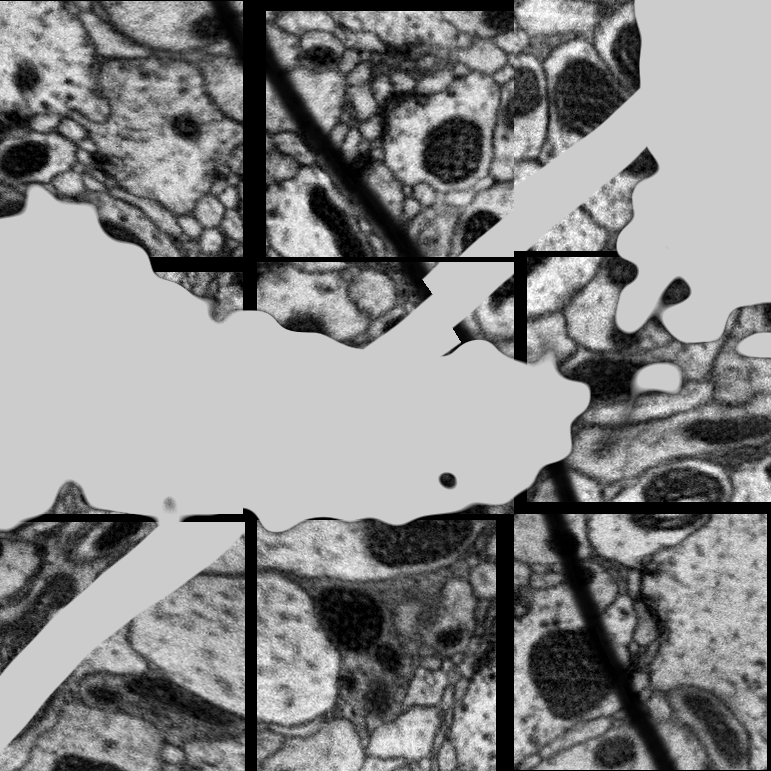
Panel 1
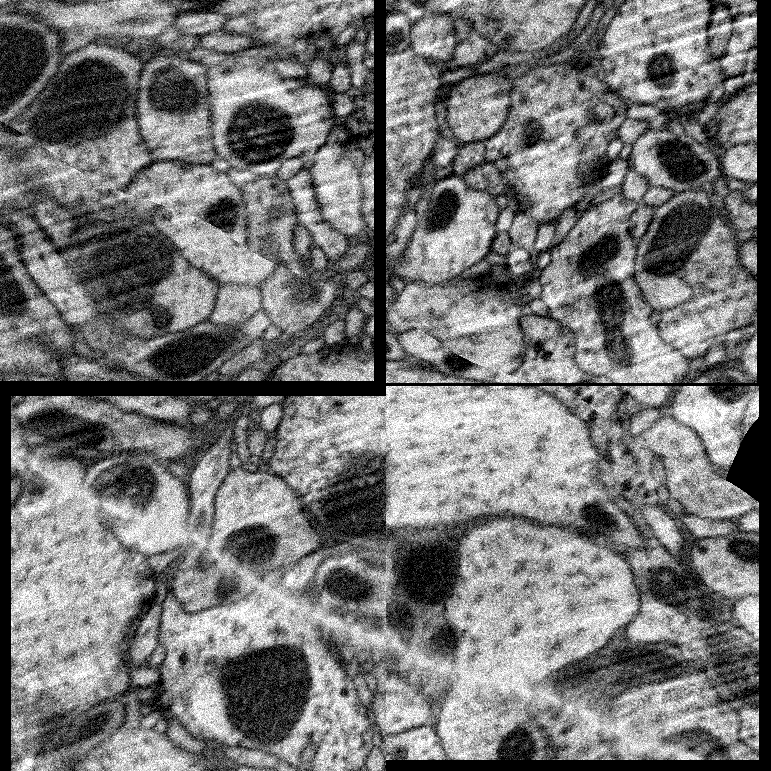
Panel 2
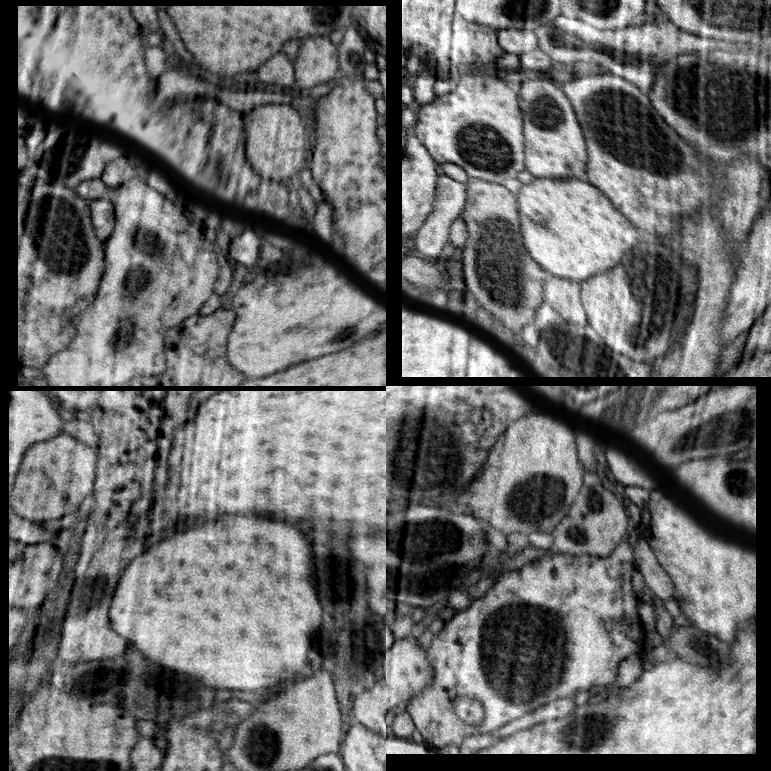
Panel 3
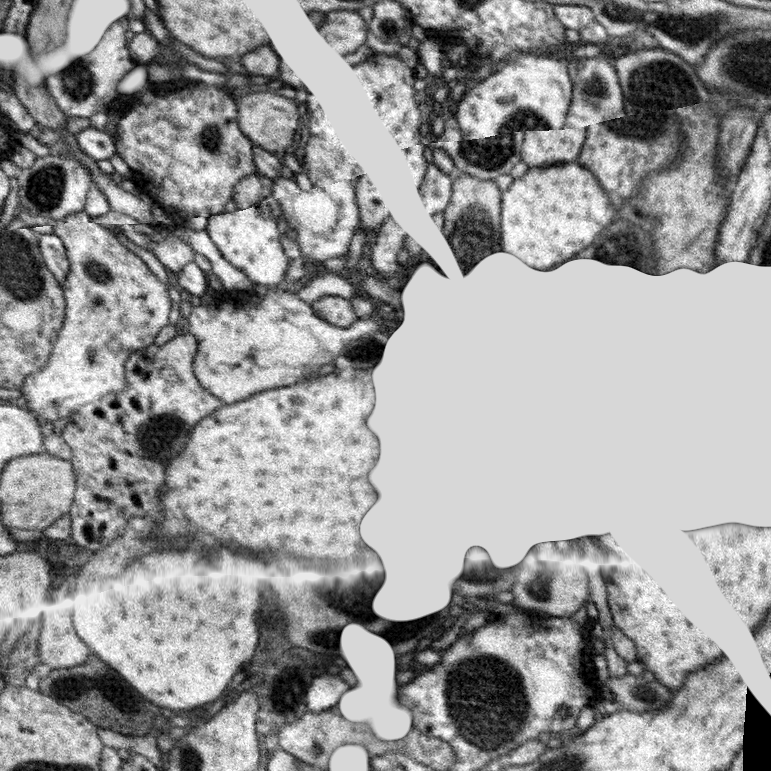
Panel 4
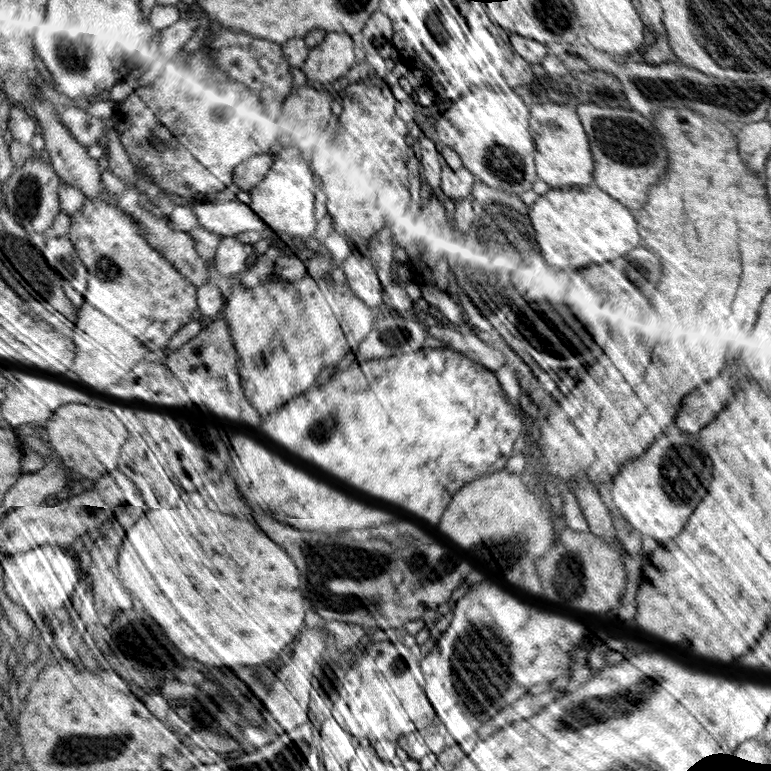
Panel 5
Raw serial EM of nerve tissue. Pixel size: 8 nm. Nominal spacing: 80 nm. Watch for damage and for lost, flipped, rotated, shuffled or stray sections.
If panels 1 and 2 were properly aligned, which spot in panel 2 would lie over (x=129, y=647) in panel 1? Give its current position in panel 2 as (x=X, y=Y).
(x=639, y=616)

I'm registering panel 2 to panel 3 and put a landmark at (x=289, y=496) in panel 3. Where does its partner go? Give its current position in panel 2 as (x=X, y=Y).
(x=470, y=496)

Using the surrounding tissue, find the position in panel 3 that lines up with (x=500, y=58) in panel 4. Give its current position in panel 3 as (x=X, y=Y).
(x=447, y=79)

